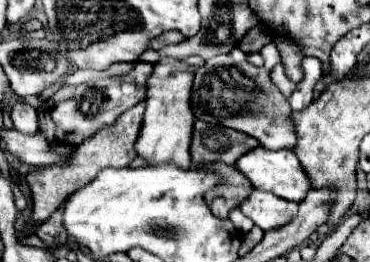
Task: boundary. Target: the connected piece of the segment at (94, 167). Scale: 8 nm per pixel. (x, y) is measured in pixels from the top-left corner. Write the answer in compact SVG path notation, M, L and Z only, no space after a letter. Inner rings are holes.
M145 101L127 109L127 113L123 113L115 121L115 125L101 129L93 137L85 139L75 149L73 157L69 157L63 165L45 167L45 169L39 169L39 171L27 175L27 183L29 183L31 195L33 195L33 213L31 213L33 221L37 221L37 223L45 221L53 211L57 211L57 207L65 201L65 197L69 197L69 193L73 193L73 189L81 189L81 185L89 185L89 181L93 181L93 177L97 177L97 173L101 169L129 167L129 163L137 157L133 145L137 141L137 129L141 129L143 111L145 111Z

